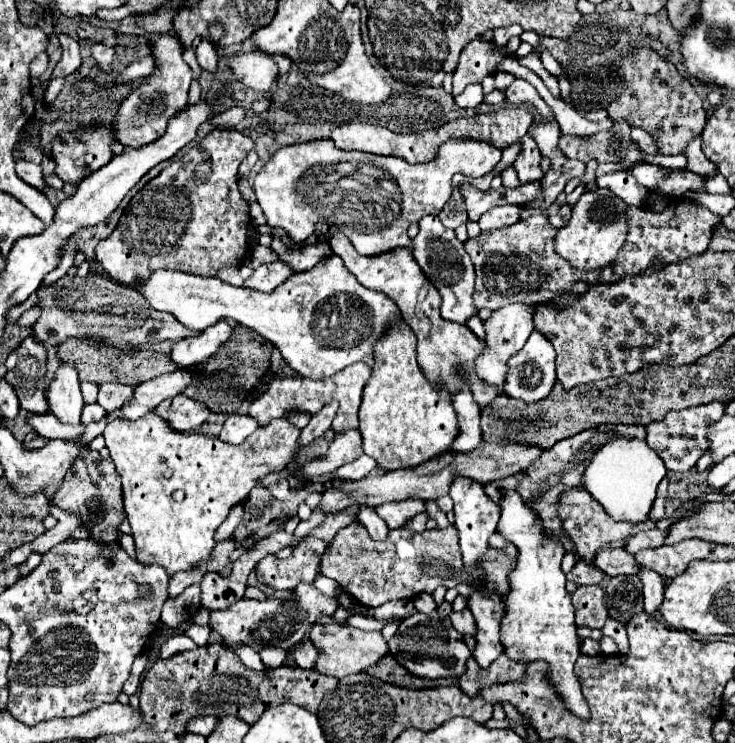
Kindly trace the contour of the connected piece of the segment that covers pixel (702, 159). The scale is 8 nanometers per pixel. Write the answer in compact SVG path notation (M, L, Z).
M701 137L693 139L693 143L689 143L689 147L685 147L685 159L687 159L687 171L693 173L701 173L701 175L715 175L717 167L703 155L701 151Z

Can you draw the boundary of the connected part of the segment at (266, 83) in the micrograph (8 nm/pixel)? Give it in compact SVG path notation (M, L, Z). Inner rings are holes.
M251 51L235 57L231 61L231 69L237 75L237 79L241 79L249 89L255 91L267 91L273 79L279 75L273 57L261 51Z

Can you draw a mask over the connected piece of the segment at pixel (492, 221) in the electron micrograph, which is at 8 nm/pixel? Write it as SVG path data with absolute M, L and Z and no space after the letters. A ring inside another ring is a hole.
M501 205L501 207L493 207L489 209L485 215L481 215L479 225L483 231L491 231L491 229L499 229L505 225L513 225L519 221L523 207L517 205Z

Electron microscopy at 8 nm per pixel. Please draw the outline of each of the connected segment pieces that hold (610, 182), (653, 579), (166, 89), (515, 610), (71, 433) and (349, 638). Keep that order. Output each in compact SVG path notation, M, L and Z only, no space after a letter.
M619 171L619 173L609 173L605 177L597 179L597 187L605 187L613 191L617 197L621 197L627 205L643 205L643 199L647 199L647 191L637 185L635 177L629 171Z
M639 567L639 579L643 581L643 599L645 599L645 613L655 613L663 599L665 581L655 571L649 571L647 567Z
M161 35L159 39L151 41L151 53L155 59L155 71L147 77L147 81L141 87L129 93L129 97L121 103L117 117L113 119L119 143L129 147L147 145L159 135L163 135L169 117L187 105L187 91L193 81L193 71L183 61L183 47L175 37Z
M501 491L499 499L501 517L497 523L497 533L517 547L517 565L509 573L509 595L503 599L503 623L501 623L501 643L511 659L523 659L525 663L535 659L545 659L551 669L551 679L565 699L565 707L581 719L589 719L589 707L579 687L575 675L575 661L579 657L579 637L575 625L575 607L571 603L571 593L565 589L565 573L561 569L561 559L565 547L541 527L541 517L531 511L529 503L517 495L517 491Z
M51 413L35 415L28 420L28 423L35 427L35 431L41 437L47 437L47 439L75 439L75 437L79 437L79 431L81 431L81 427L71 427L71 425L59 423L57 417Z
M329 623L329 625L313 625L309 631L309 639L317 645L321 651L317 661L317 671L323 675L333 675L337 679L347 675L363 673L367 667L379 663L387 653L387 641L381 635L381 631L361 631L343 623Z

